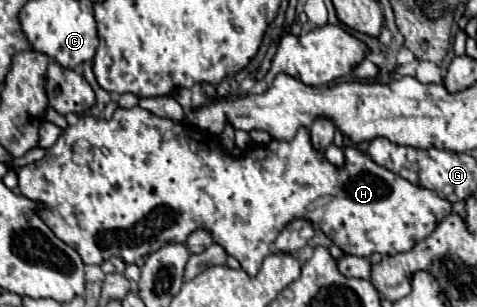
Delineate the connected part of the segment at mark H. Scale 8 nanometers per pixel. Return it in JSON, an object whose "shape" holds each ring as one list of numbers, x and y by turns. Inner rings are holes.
{"shape":[[139,106,129,110,117,108,111,120,81,116,39,162,19,168,19,188,25,198,41,200,49,206,41,218,57,238,79,252,85,264,101,264,109,256,119,256,125,264,143,266,145,258,157,246,173,240,183,244,193,230,207,228,215,242,221,244,229,256,237,258,249,276,259,272,263,258,273,250,271,246,277,234,293,218,303,216,311,220,313,226,321,228,345,254,369,258,375,252,393,256,411,250,451,212,451,204,445,202,445,198,377,166,355,148,345,148,345,166,339,170,327,162,321,152,313,150,309,128,299,128,291,142,271,140,239,160,231,158,225,148,215,142,219,142,215,136,197,132,181,122,159,118],[81,138,93,148,93,160,85,166,71,160,73,144]]}

